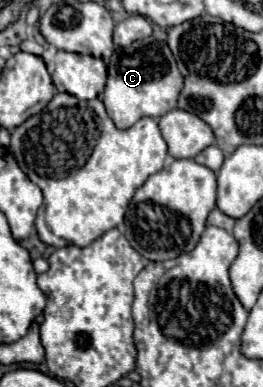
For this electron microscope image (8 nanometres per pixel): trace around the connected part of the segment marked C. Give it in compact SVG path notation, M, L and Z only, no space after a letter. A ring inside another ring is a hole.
M154 38L138 40L138 42L130 44L128 48L118 48L112 54L112 58L108 62L108 82L106 82L106 92L104 92L104 106L118 128L130 128L132 124L136 124L136 120L140 120L144 116L160 118L166 112L174 110L178 94L182 90L182 82L184 82L184 78L180 76L176 60L166 42L156 42Z

